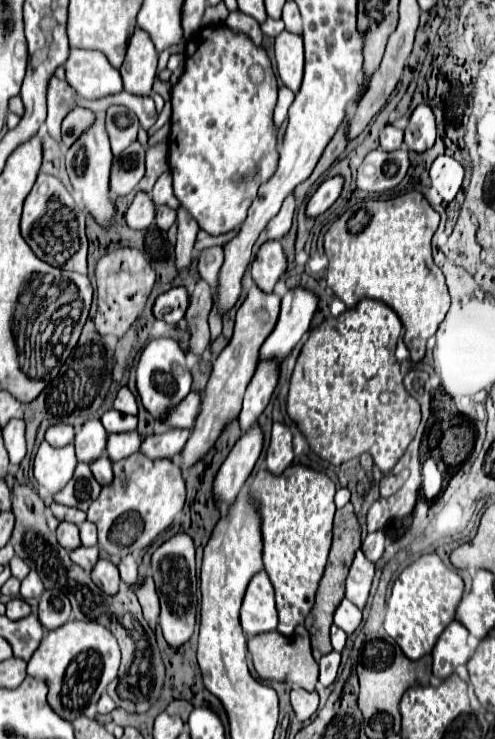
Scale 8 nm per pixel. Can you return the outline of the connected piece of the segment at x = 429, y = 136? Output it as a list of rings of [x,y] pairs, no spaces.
[[[419,104],[405,128],[405,144],[413,152],[425,152],[435,144],[435,114],[427,104]]]

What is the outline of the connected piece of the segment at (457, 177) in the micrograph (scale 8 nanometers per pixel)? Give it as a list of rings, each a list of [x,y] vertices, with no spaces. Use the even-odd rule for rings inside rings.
[[[437,156],[431,166],[431,182],[433,188],[441,194],[445,202],[453,202],[461,190],[465,170],[451,156]]]

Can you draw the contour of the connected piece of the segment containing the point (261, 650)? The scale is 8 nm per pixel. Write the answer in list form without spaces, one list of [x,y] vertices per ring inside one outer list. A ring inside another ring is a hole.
[[[265,632],[249,640],[249,652],[253,658],[255,672],[263,680],[283,680],[285,670],[281,664],[281,648],[283,642],[287,642],[285,636],[279,632]]]

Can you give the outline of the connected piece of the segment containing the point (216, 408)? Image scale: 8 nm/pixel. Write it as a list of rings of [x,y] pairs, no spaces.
[[[257,286],[249,288],[249,294],[247,294],[245,302],[237,310],[235,336],[225,346],[225,350],[219,354],[219,358],[213,362],[213,372],[211,372],[209,384],[205,388],[201,412],[199,412],[195,428],[193,428],[185,448],[181,452],[181,470],[187,472],[195,462],[199,462],[211,450],[211,446],[217,442],[217,438],[223,434],[223,430],[233,420],[237,420],[245,388],[251,382],[251,378],[255,374],[255,368],[257,368],[259,348],[265,342],[265,338],[271,334],[271,330],[273,330],[273,326],[277,322],[279,302],[281,302],[281,298],[277,294],[273,294],[273,292],[265,294]]]

